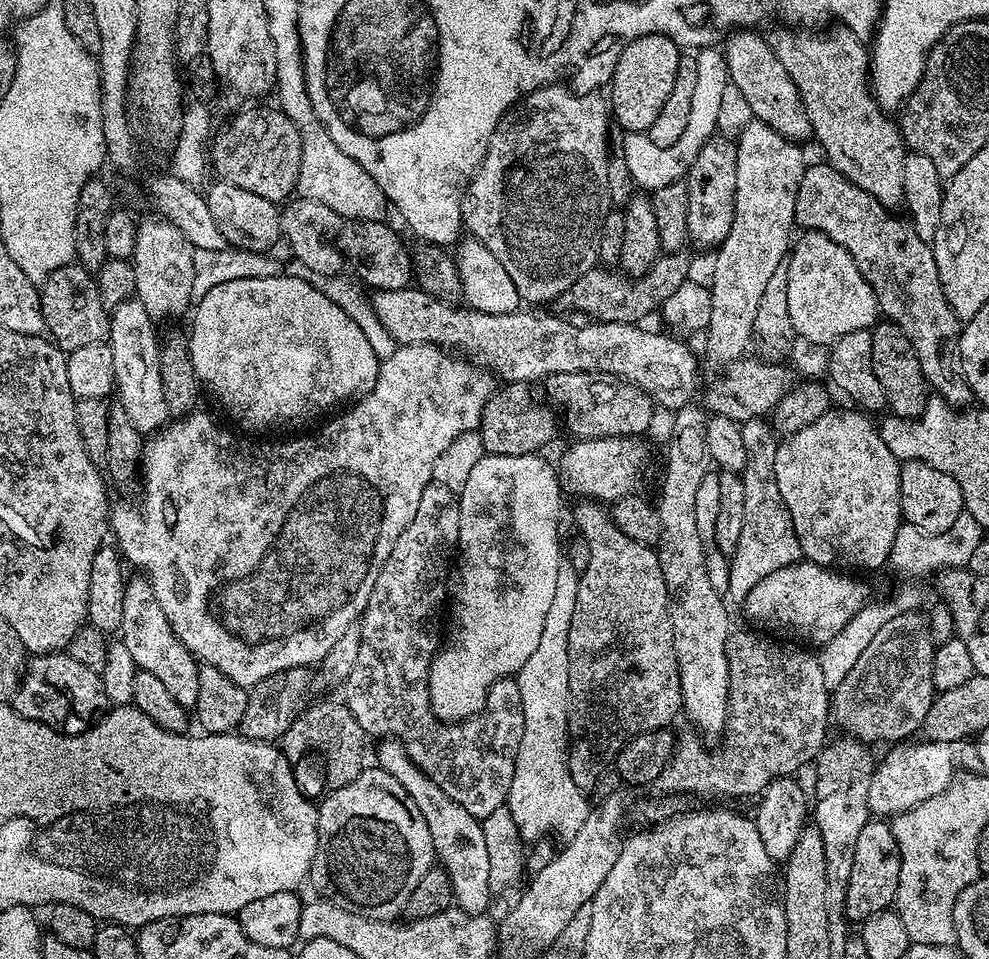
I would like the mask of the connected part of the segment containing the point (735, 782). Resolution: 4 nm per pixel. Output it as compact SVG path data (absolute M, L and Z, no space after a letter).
M733 631L727 638L728 723L724 725L719 741L720 749L707 752L703 744L705 741L695 731L686 733L684 737L681 735L672 752L671 764L650 785L651 791L657 792L657 797L680 798L683 792L689 792L692 796L756 798L777 776L796 774L803 764L811 765L823 750L830 736L830 690L826 686L826 678L822 678L819 659L813 653L811 656L803 647L751 631Z

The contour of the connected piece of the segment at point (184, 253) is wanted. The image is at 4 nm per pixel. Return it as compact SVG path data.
M141 219L136 230L136 245L131 258L136 283L135 299L146 306L146 314L150 314L152 321L176 322L194 304L191 296L191 286L194 283L193 247L190 242L186 242L186 234L182 234L182 230L178 230L178 226L169 220L151 219Z

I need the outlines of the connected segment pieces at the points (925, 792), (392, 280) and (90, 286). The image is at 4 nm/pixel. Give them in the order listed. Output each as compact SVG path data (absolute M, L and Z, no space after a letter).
M916 738L911 742L893 743L889 748L892 749L881 760L879 757L870 778L868 811L873 817L901 816L906 810L934 798L934 794L942 794L942 790L950 786L953 776L957 775L957 761L949 745Z
M350 220L338 228L338 247L349 269L353 268L355 279L376 292L389 292L409 287L414 280L414 256L404 245L404 240L379 220Z
M73 262L54 270L54 274L44 281L39 289L40 309L47 335L53 344L57 344L65 354L78 350L78 346L90 346L101 343L108 334L108 321L110 319L109 309L104 307L102 298L98 294L93 273L89 272L83 265Z

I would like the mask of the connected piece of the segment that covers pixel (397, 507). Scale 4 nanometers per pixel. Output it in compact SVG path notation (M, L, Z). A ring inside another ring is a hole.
M401 344L394 350L394 354L391 354L390 358L381 360L378 378L371 390L366 395L361 396L347 410L344 410L349 410L349 412L341 411L339 414L336 414L341 414L341 416L333 415L331 417L333 420L321 432L316 432L313 436L300 436L297 440L280 440L277 444L272 441L272 438L244 438L248 440L239 440L230 429L223 428L214 417L207 416L203 410L189 412L187 416L173 419L171 423L161 428L159 432L149 435L146 443L143 445L142 482L144 478L144 493L141 494L140 501L135 505L136 562L131 567L139 570L146 577L149 586L154 590L154 598L158 598L158 606L162 606L162 614L166 614L166 618L170 622L174 634L186 646L186 650L192 653L200 664L218 666L218 670L222 670L222 674L226 674L226 678L238 682L238 686L249 690L258 682L271 680L291 668L308 668L309 666L313 666L312 664L314 666L319 665L326 658L327 654L330 653L330 646L334 646L334 642L338 642L338 638L342 638L342 634L346 634L346 630L353 627L359 621L360 617L364 615L364 607L368 604L370 594L374 590L374 582L378 582L378 574L386 562L386 558L390 558L390 550L394 550L394 542L398 542L402 530L406 530L406 526L410 526L410 522L414 522L414 514L418 510L418 502L422 502L422 490L426 490L426 486L433 483L430 470L434 466L438 454L442 454L442 450L446 450L446 446L450 446L450 442L454 442L454 438L475 433L479 429L482 422L482 410L486 406L489 396L494 391L492 380L494 381L492 372L477 366L473 361L465 358L463 355L453 354L451 351L445 350L441 345Z

